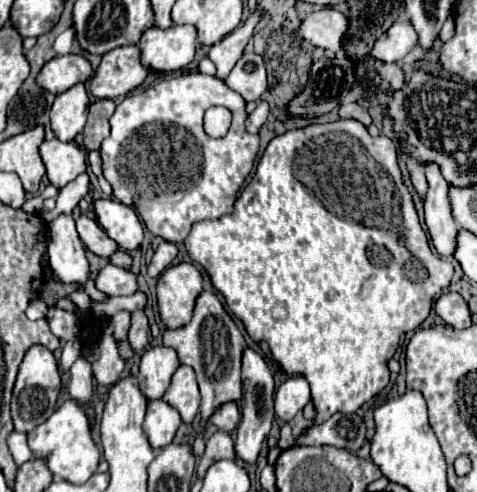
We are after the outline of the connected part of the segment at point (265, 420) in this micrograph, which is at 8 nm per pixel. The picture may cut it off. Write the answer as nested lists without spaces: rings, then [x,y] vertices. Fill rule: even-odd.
[[[245,349],[243,353],[243,397],[239,401],[241,407],[241,423],[237,425],[237,441],[235,441],[235,459],[243,463],[255,463],[257,455],[271,431],[275,411],[273,411],[273,375],[267,369],[261,355],[253,349]]]

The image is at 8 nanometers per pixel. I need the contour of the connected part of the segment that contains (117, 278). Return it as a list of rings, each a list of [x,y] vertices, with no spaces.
[[[107,265],[99,271],[97,289],[107,293],[109,297],[113,297],[113,295],[133,295],[139,289],[137,275],[131,269]]]

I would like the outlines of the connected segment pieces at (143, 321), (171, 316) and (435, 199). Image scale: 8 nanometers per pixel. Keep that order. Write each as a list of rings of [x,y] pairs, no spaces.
[[[143,311],[131,313],[131,329],[129,329],[129,343],[135,351],[143,351],[149,343],[149,323]]]
[[[191,263],[167,267],[156,285],[157,305],[161,321],[167,329],[179,329],[191,321],[193,305],[201,293],[201,273]]]
[[[427,165],[427,199],[425,199],[425,223],[431,233],[431,241],[439,255],[451,257],[453,249],[457,249],[457,233],[459,227],[451,215],[449,199],[447,199],[447,183],[439,173],[437,165]]]

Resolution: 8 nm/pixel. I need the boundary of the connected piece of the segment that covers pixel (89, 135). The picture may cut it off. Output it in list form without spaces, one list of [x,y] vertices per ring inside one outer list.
[[[95,101],[89,107],[89,119],[83,131],[83,147],[87,151],[99,149],[101,141],[109,135],[109,117],[115,111],[113,101]]]

